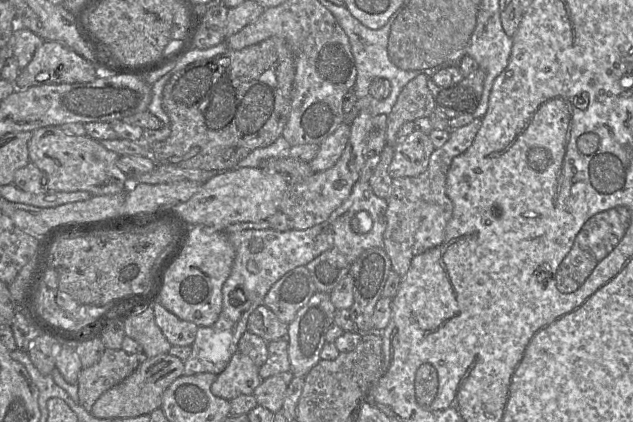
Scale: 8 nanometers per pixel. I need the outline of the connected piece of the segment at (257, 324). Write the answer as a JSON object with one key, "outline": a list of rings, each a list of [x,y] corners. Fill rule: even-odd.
{"outline":[[[261,304],[249,316],[247,330],[266,342],[287,338],[288,324],[283,323],[267,306]]]}

